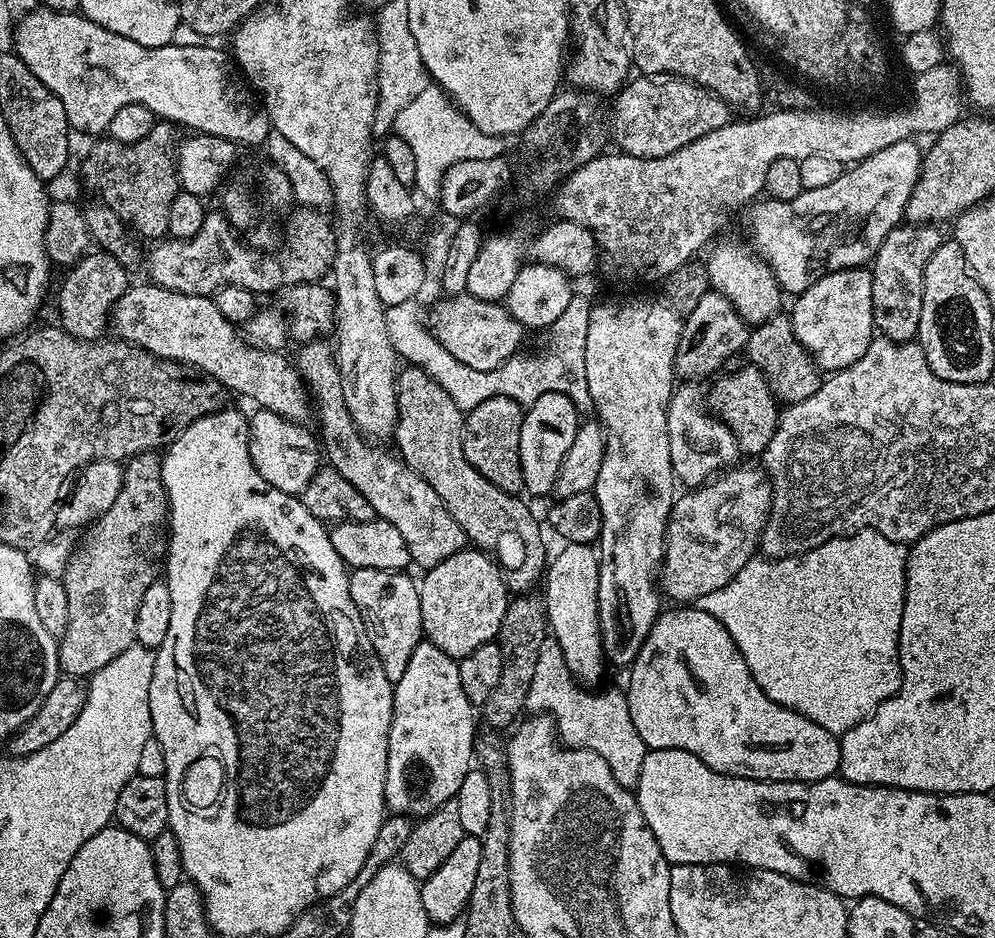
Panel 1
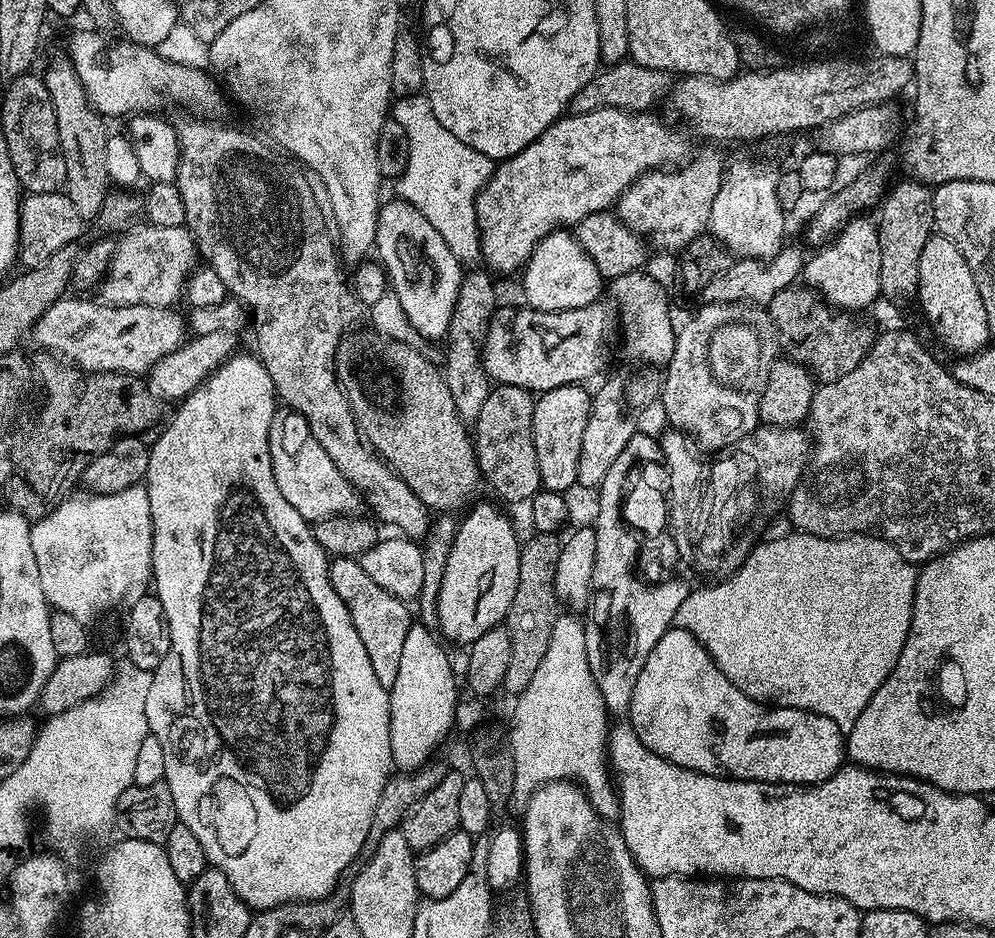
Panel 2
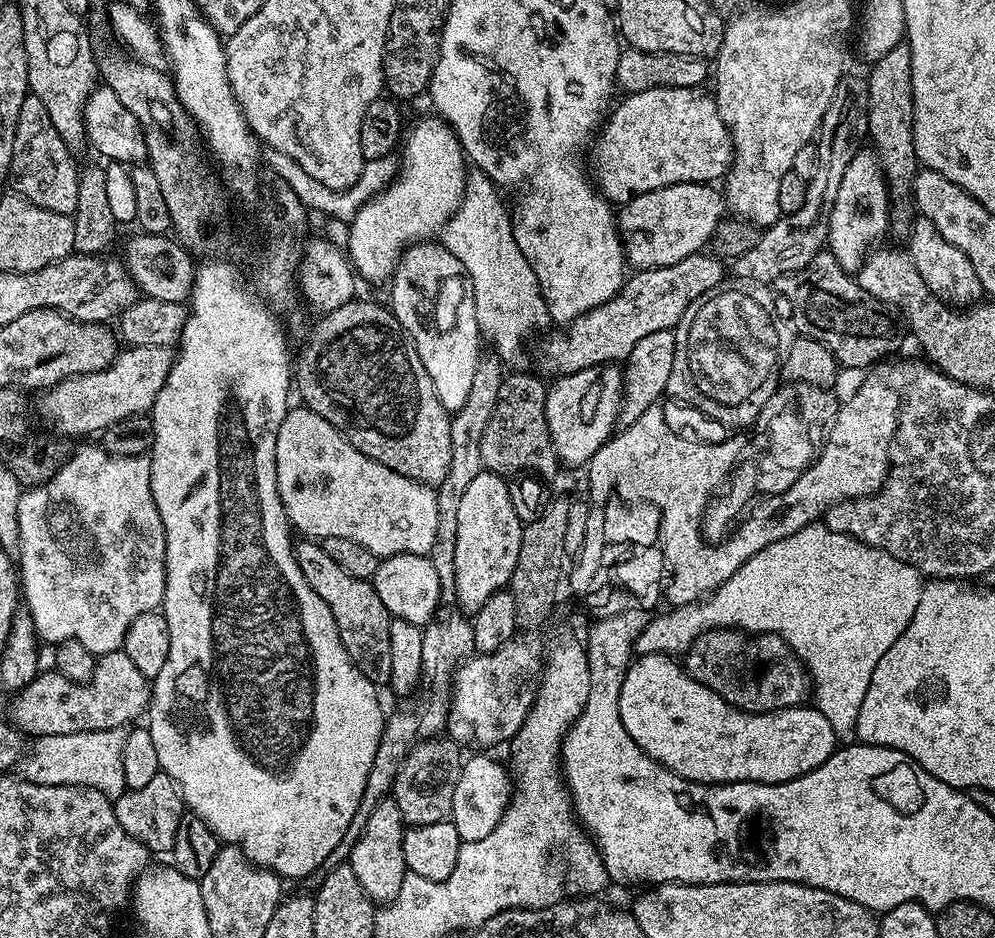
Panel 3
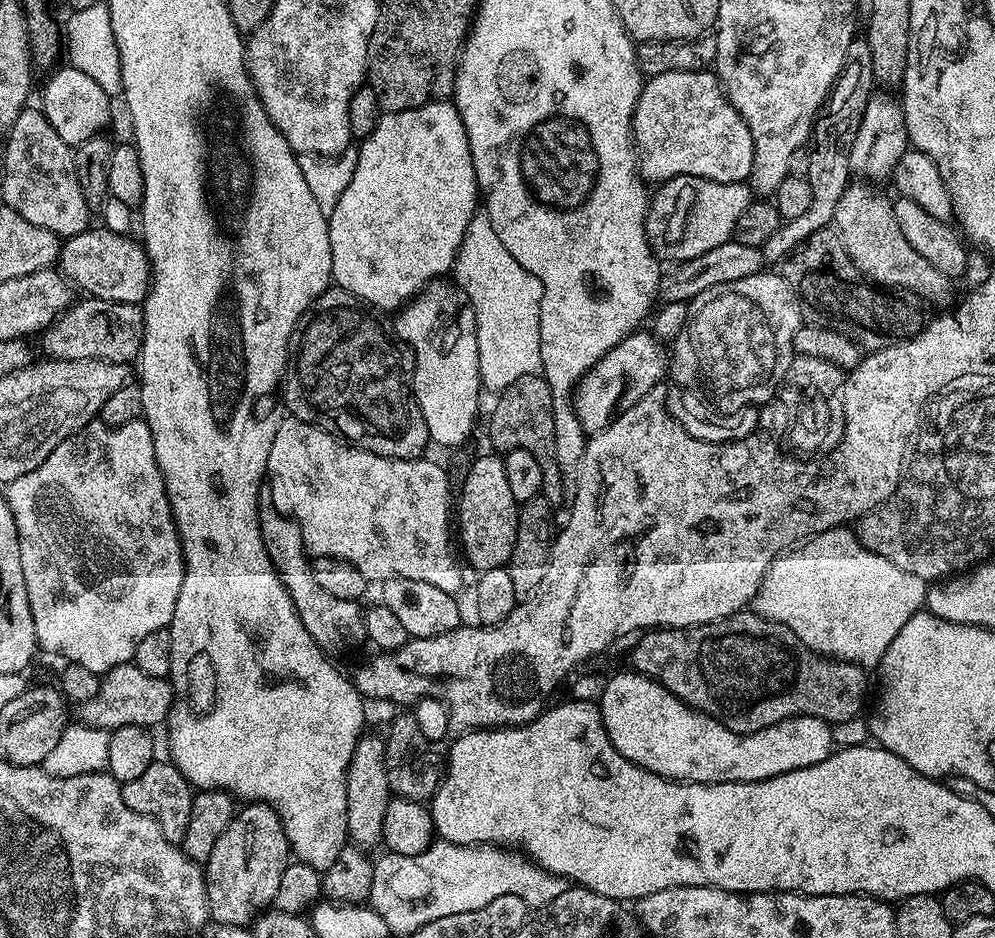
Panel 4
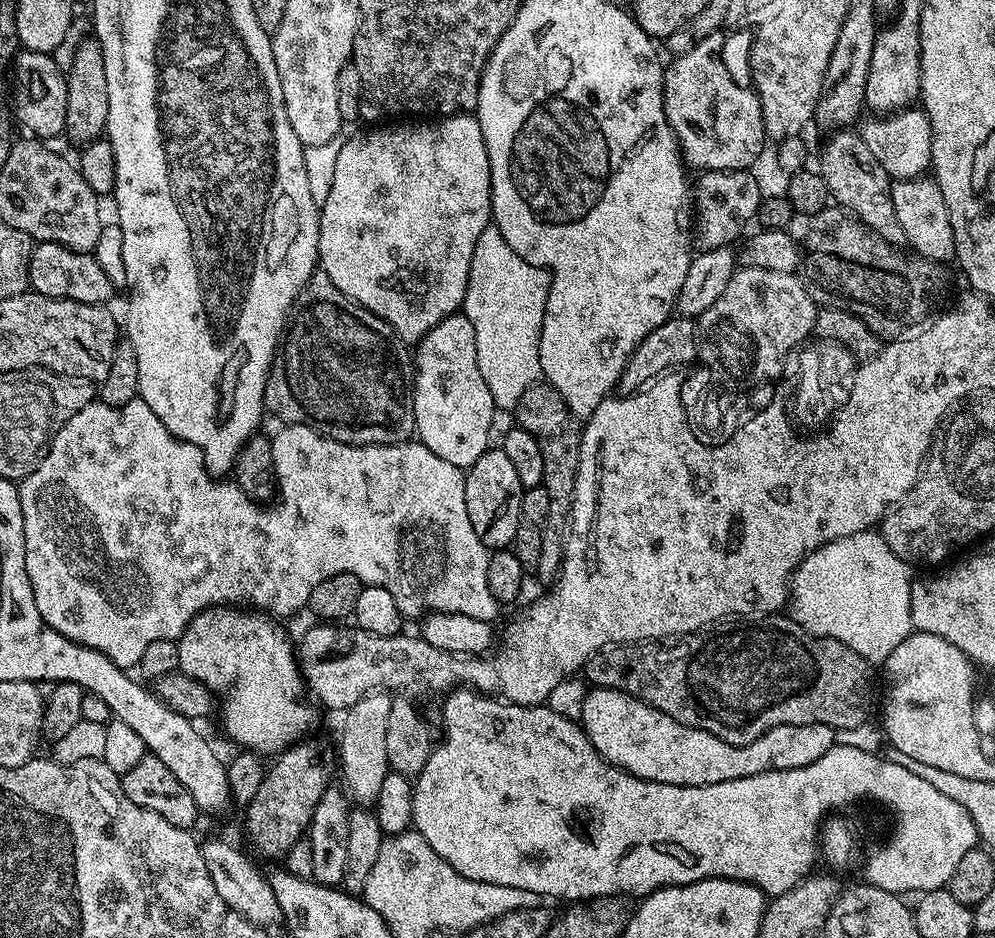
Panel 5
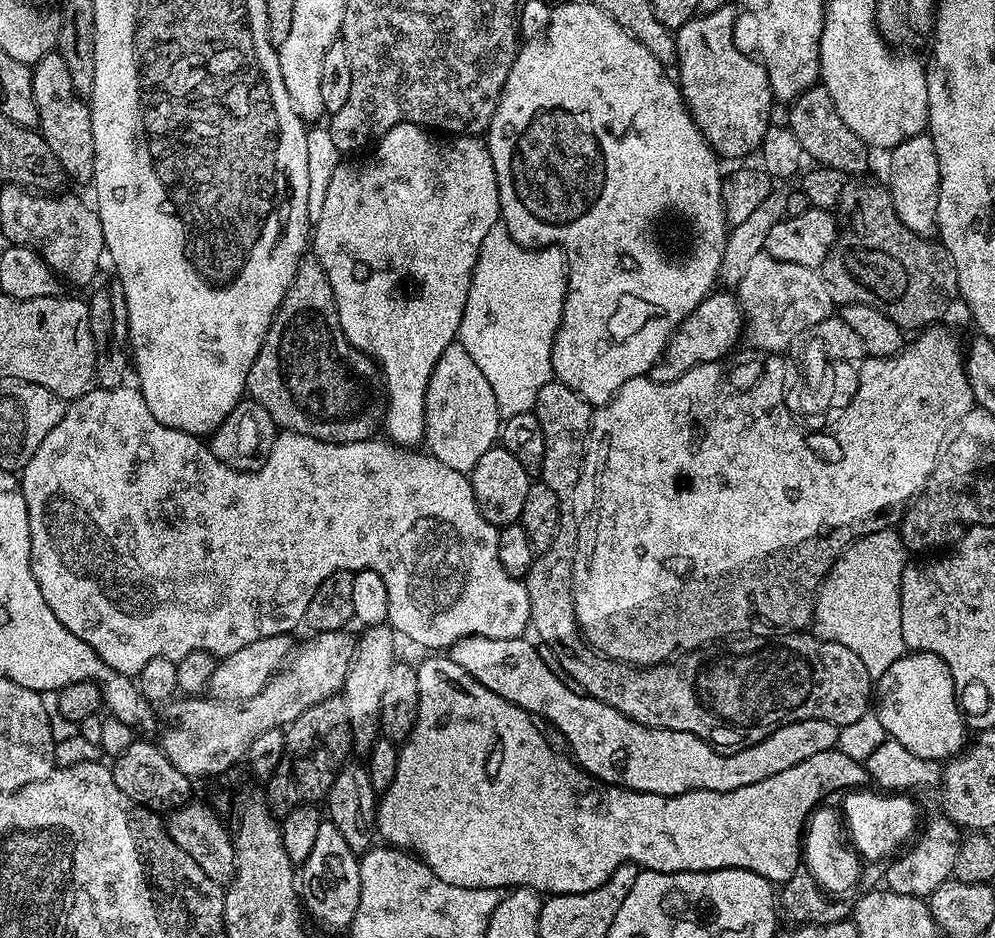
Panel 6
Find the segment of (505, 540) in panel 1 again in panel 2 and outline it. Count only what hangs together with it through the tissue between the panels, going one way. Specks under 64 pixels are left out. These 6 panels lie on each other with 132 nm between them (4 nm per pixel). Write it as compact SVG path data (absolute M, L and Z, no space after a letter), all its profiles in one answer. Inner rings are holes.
M373 330L351 332L340 337L335 370L364 442L404 479L406 486L410 486L410 490L414 490L414 494L418 494L420 501L433 513L452 514L456 512L455 508L463 509L475 494L476 487L481 487L482 477L480 467L476 465L473 437L455 409L441 369L436 369L420 353L419 347L380 336Z

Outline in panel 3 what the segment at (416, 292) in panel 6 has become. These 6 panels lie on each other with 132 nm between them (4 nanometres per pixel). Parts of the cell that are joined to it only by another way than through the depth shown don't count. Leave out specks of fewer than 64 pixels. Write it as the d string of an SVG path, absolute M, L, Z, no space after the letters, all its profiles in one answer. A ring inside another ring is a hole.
M435 114L422 117L409 132L407 129L399 156L401 162L404 163L400 168L400 173L393 180L389 179L381 192L377 192L371 200L362 204L348 225L349 242L346 255L355 274L357 272L364 280L387 281L395 272L396 263L399 262L404 249L410 247L411 244L431 241L435 237L432 235L435 232L437 235L443 229L445 222L452 217L454 210L458 210L462 202L466 157L464 148L446 121Z

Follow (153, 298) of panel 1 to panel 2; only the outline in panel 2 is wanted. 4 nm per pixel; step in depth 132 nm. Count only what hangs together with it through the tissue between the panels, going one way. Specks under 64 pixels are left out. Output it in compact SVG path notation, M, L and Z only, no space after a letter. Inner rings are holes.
M65 298L54 302L46 310L30 331L31 339L36 339L41 349L51 352L64 362L71 362L84 372L122 372L125 374L147 373L166 354L179 348L186 339L184 320L176 313L175 307L159 308L158 306L114 306L105 304L99 299L71 300Z

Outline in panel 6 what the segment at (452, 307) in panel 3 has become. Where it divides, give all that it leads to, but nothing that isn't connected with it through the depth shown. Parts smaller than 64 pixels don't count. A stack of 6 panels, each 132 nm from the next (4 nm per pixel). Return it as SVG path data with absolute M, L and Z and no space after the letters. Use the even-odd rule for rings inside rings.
M458 342L446 346L426 386L423 443L427 451L438 458L438 462L446 462L450 470L471 473L478 458L482 458L486 450L497 447L501 423L502 417L494 402L494 390L490 390L490 382L486 382L474 358L470 358Z

